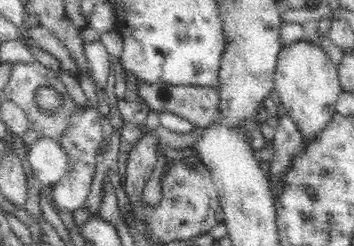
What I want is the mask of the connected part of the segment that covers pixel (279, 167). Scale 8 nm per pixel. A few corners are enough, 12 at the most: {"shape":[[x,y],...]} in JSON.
{"shape":[[287,113],[274,128],[275,155],[269,180],[297,151],[302,131]]}

